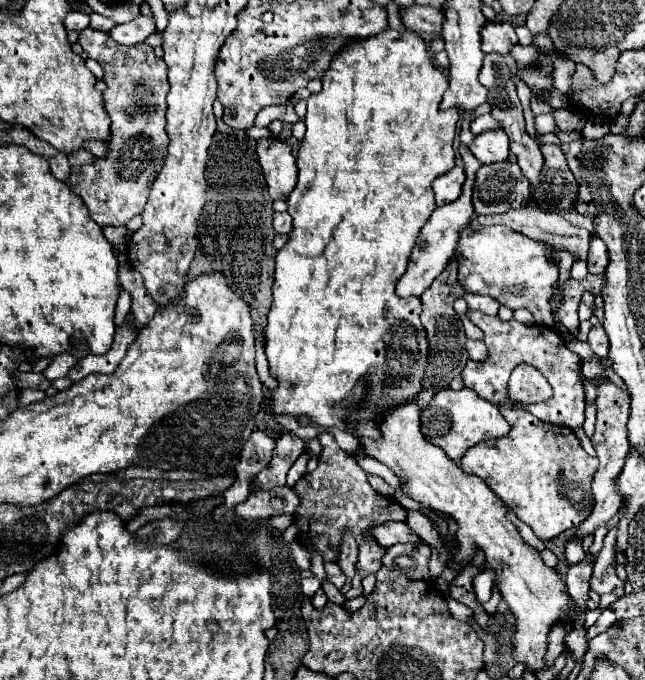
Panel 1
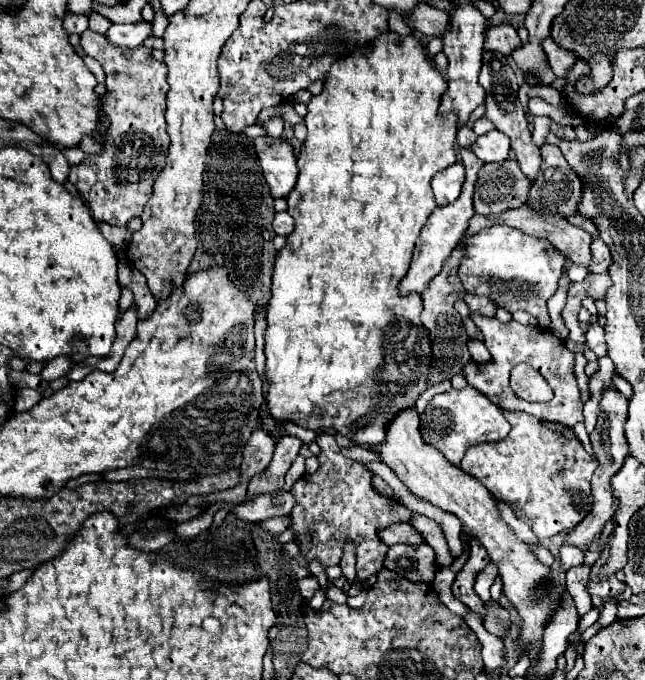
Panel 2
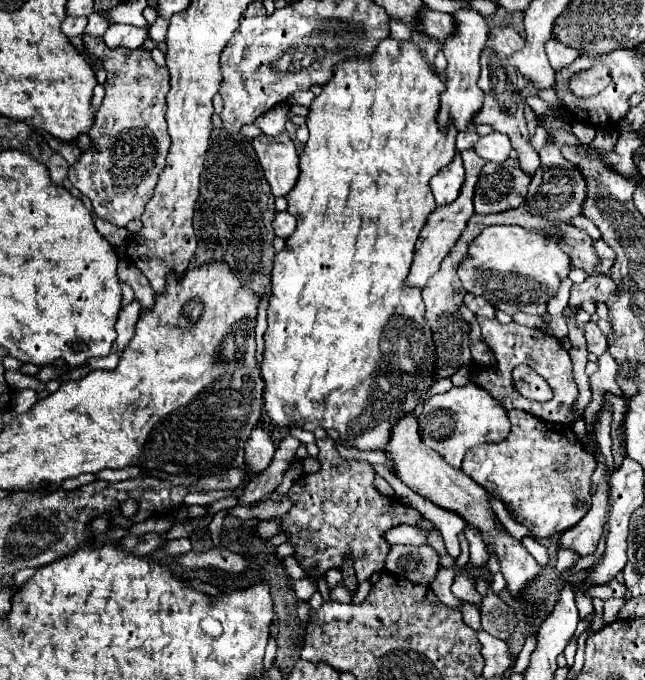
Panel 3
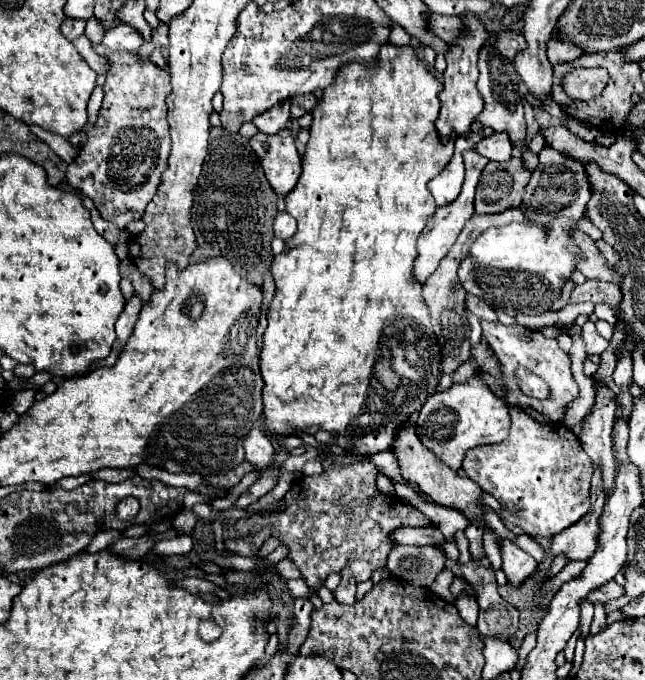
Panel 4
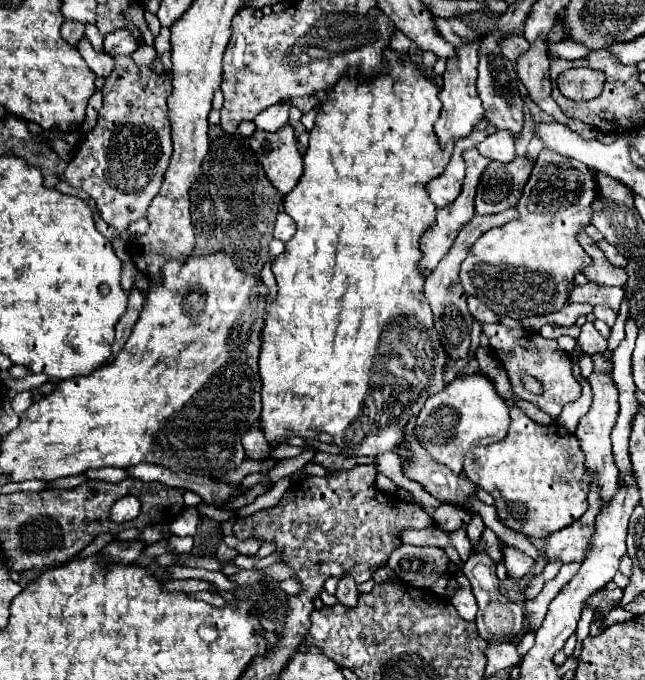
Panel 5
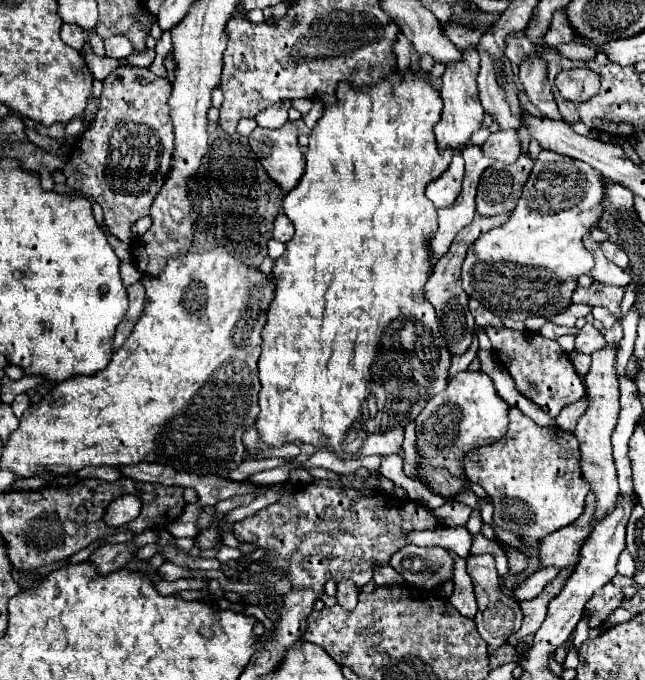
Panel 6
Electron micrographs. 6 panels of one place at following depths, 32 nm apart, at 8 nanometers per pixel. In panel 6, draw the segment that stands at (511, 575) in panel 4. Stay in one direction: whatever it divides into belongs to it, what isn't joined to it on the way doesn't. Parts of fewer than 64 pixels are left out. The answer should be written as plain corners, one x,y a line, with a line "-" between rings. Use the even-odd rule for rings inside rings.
508,548
508,550
506,550
506,558
508,558
508,568
510,568
510,572
512,572
514,576
520,576
520,574
528,568
528,558
526,558
526,554
522,554
520,550

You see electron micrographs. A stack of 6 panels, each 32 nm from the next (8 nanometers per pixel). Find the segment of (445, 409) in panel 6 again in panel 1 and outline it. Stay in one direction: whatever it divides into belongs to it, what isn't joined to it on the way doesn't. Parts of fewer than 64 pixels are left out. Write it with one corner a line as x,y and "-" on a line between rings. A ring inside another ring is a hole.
446,388
436,392
434,398
428,402
428,406
422,410
420,422
422,422
424,436
432,444
440,446
454,462
460,462
460,458
466,454
470,446
484,440
502,438
510,432
510,424
504,420
498,406
488,404
486,400
480,400
480,396
476,396
476,392
472,392
470,388
462,388
458,392
452,388

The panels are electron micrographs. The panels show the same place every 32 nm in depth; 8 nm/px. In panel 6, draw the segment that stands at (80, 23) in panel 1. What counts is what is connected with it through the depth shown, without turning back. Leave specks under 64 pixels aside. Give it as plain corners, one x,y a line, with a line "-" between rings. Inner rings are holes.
62,24
60,36
62,36
62,40
64,40
68,46
72,46
72,48
76,48
76,50
80,50
82,44
84,44
84,40
86,40
86,34
82,32
82,28
80,28
80,26
74,26
74,24

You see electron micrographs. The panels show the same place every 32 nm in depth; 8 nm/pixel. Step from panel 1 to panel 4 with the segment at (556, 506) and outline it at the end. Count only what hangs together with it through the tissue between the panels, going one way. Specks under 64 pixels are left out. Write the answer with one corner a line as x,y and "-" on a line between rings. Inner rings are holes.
510,410
510,418
512,418
512,428
510,428
508,438
500,444
476,446
476,448
468,450
466,458
462,462
462,470
484,492
492,494
502,504
504,516
512,524
520,526
532,538
552,538
554,534
562,532
564,528
576,524
576,520
580,520
588,512
590,478
592,478
594,466
592,466
588,454
582,450
580,440
564,424
536,422
524,410

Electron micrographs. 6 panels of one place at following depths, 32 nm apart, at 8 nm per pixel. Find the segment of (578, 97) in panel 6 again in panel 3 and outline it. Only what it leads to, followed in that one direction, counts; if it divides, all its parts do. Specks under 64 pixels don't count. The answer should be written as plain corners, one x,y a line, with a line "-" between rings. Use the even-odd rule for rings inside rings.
592,66
586,72
580,72
572,78
572,92
576,96
594,96
602,92
610,82
610,70
606,66

